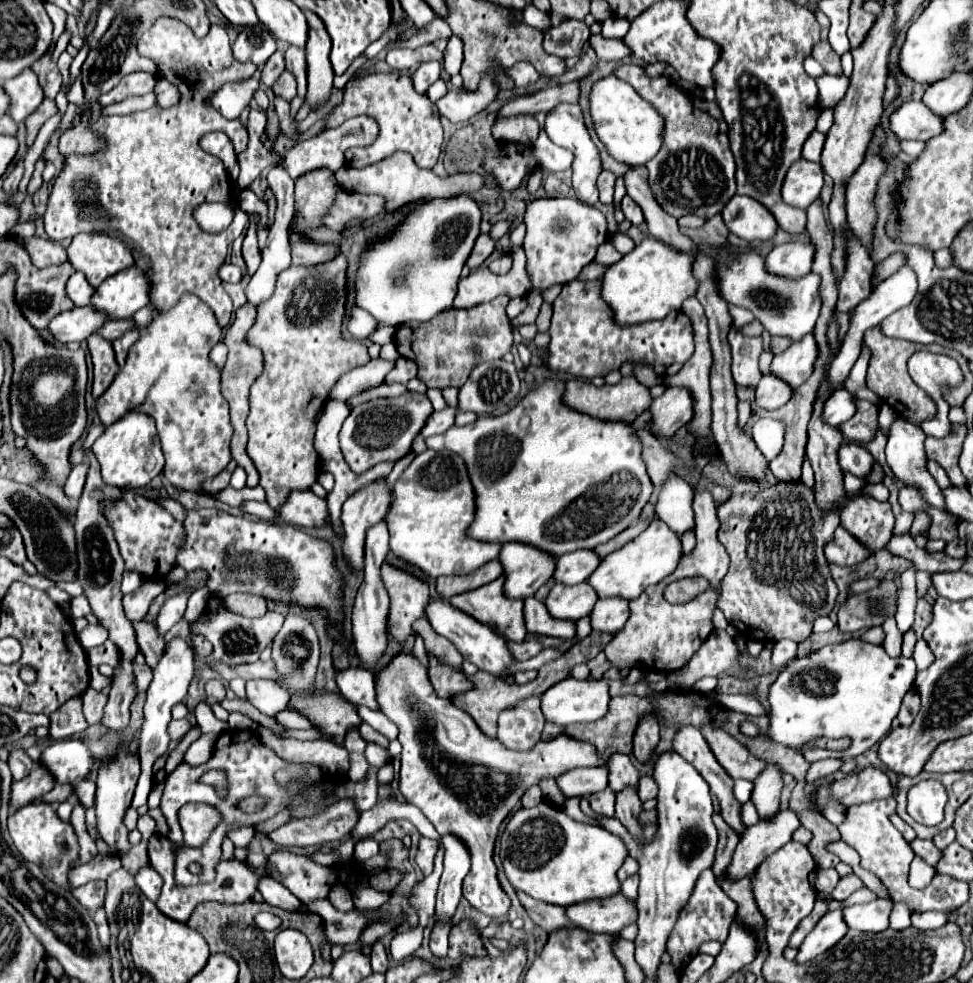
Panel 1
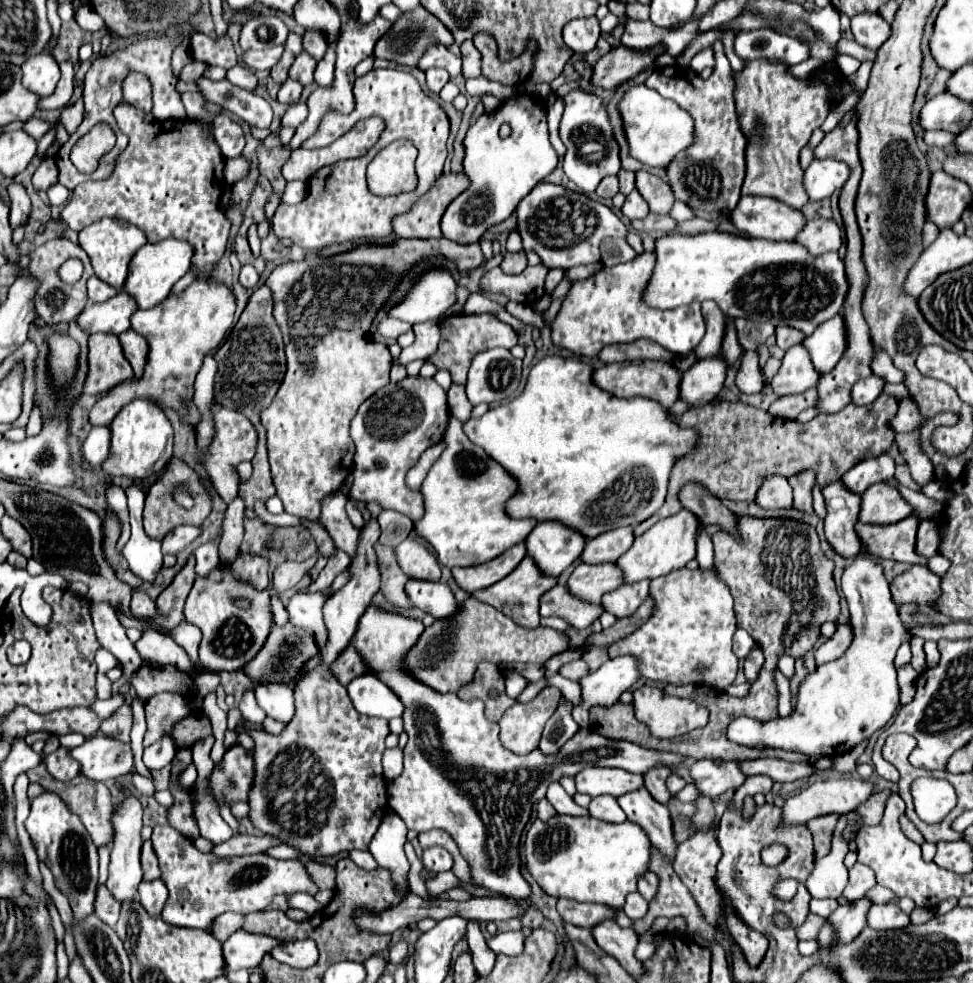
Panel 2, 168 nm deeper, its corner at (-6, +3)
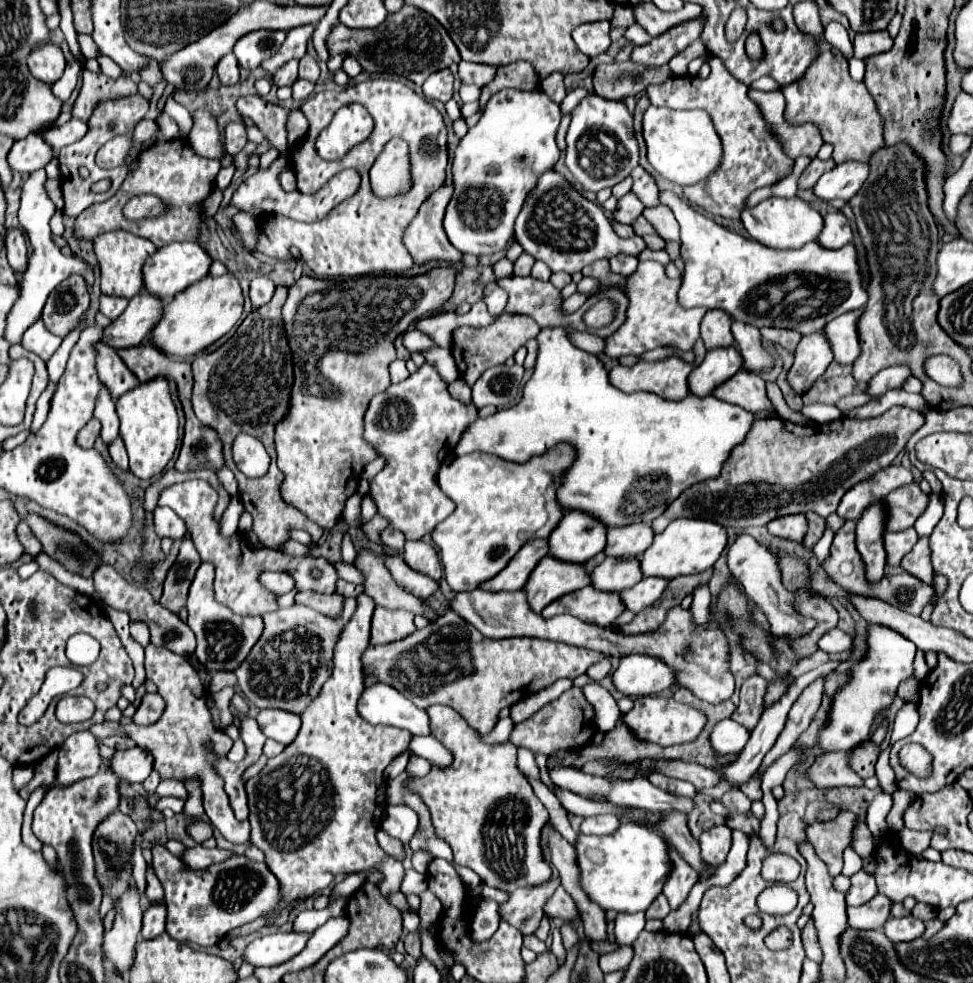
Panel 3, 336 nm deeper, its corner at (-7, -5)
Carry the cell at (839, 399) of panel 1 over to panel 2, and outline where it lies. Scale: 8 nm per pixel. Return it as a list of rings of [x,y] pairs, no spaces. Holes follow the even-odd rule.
[[[874,374],[870,378],[864,378],[864,380],[856,382],[856,386],[850,392],[852,394],[852,404],[868,406],[870,402],[874,402],[880,396],[882,386],[884,386],[884,380],[874,376]]]

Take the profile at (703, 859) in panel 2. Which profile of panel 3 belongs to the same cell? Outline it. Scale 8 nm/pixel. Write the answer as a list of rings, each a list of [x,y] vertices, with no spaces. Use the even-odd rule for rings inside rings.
[[[713,826],[699,836],[703,860],[717,870],[731,848],[731,830],[727,826]]]

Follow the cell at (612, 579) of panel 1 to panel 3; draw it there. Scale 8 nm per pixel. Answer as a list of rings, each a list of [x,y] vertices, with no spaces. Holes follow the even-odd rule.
[[[677,518],[661,534],[655,536],[653,544],[641,554],[643,576],[677,578],[683,574],[699,574],[711,568],[727,546],[727,530],[715,522],[701,522],[695,518]]]

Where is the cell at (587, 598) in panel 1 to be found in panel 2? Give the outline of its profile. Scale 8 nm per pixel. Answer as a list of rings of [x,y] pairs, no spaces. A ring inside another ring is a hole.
[[[580,564],[570,574],[566,586],[574,598],[580,598],[582,602],[600,604],[606,592],[612,592],[622,584],[620,576],[622,572],[616,568],[616,564]]]

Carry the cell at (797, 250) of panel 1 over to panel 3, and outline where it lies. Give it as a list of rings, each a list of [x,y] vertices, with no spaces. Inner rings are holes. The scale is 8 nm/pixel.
[[[841,210],[827,214],[825,226],[819,234],[819,244],[825,248],[831,248],[831,250],[837,250],[851,240],[853,240],[853,230],[847,222],[847,216]]]

